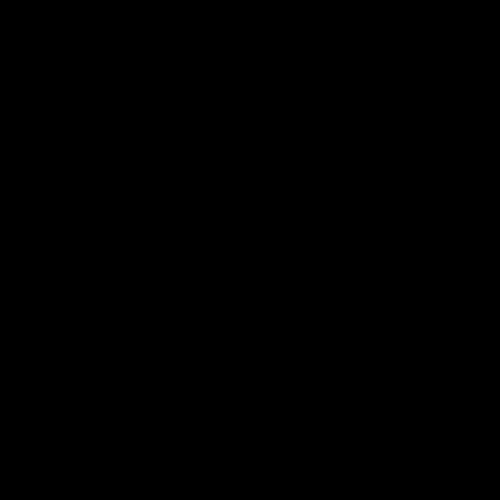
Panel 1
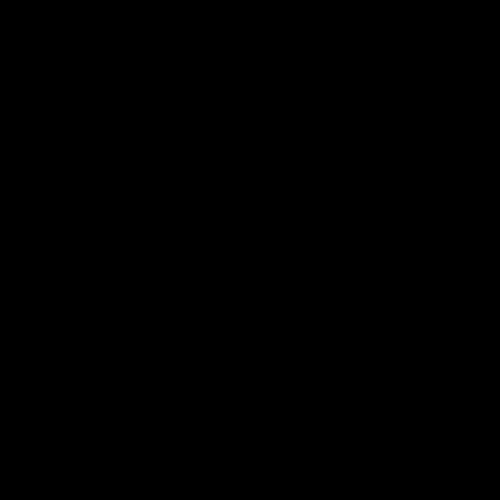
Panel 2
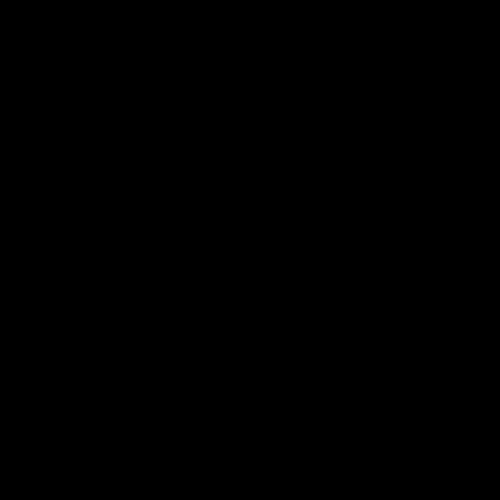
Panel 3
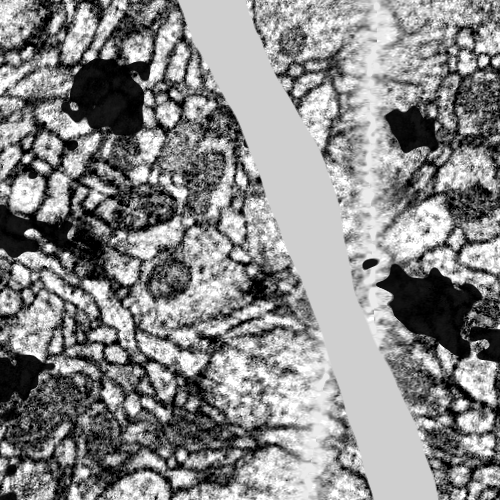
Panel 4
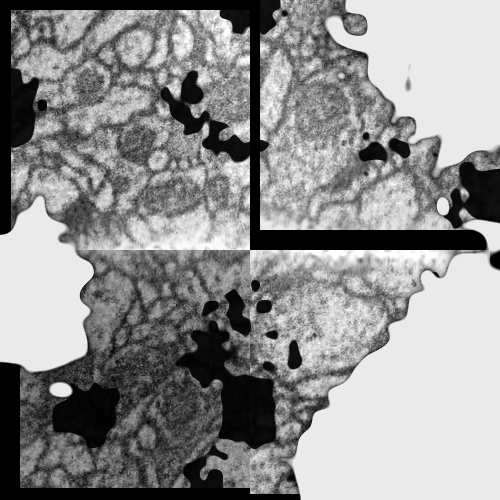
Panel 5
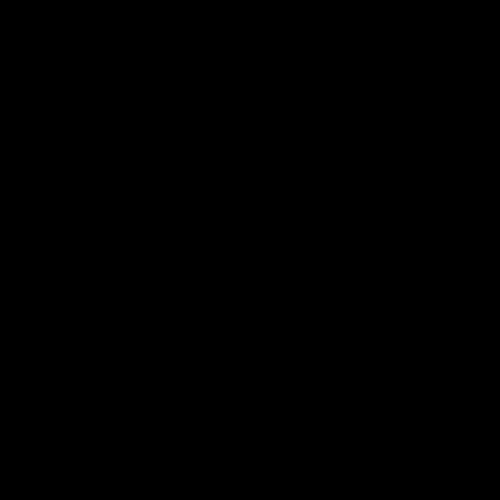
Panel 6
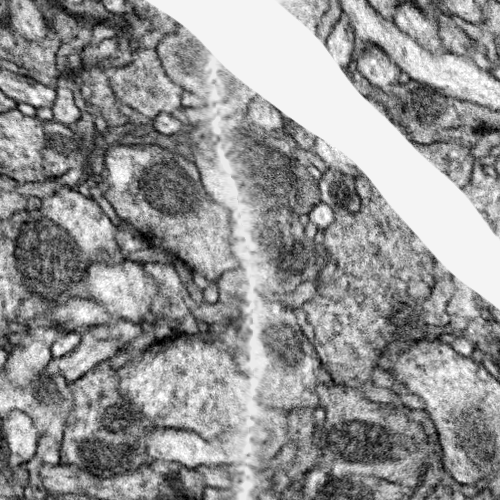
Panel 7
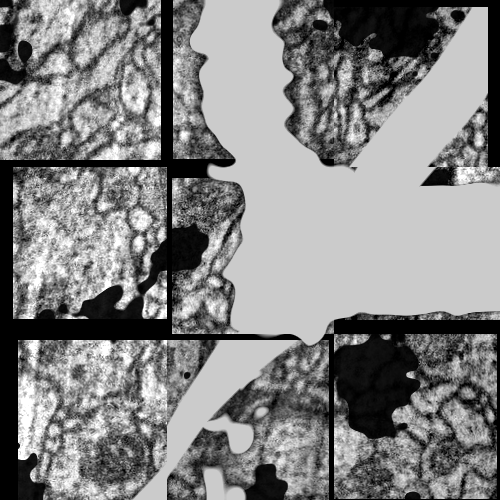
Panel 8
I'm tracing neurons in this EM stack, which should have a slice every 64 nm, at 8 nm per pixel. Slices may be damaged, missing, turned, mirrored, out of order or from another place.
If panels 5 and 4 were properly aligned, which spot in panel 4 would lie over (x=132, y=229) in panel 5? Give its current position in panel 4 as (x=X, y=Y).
(x=104, y=235)

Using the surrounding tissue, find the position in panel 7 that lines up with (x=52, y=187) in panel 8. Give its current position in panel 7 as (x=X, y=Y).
(x=440, y=147)

